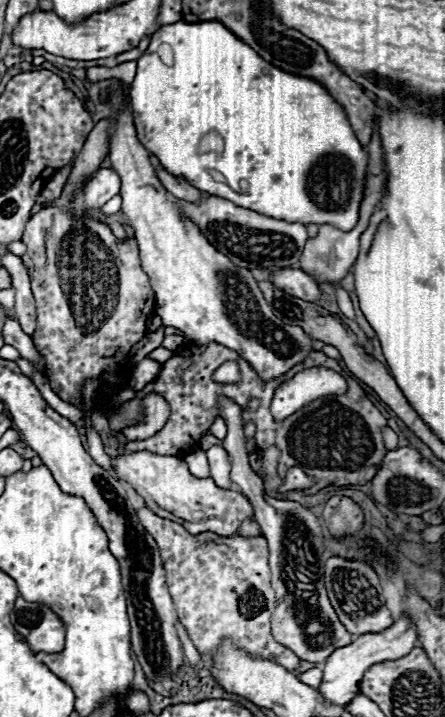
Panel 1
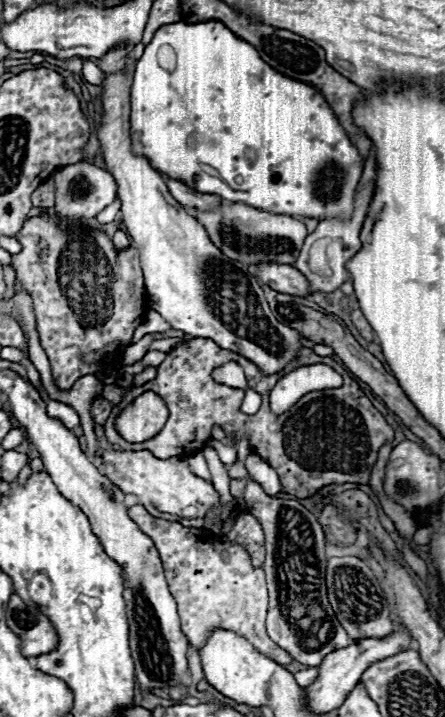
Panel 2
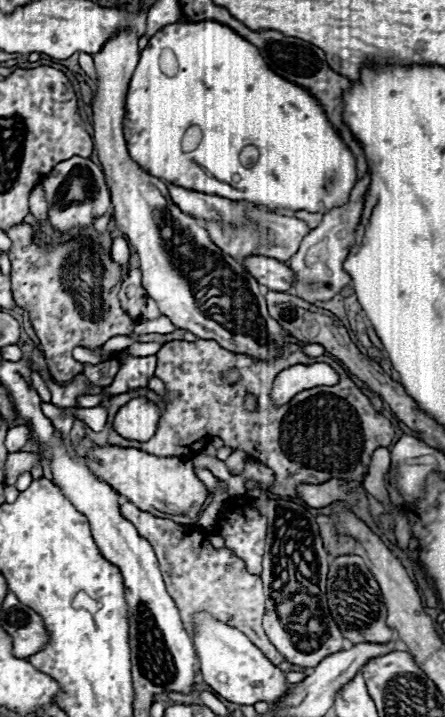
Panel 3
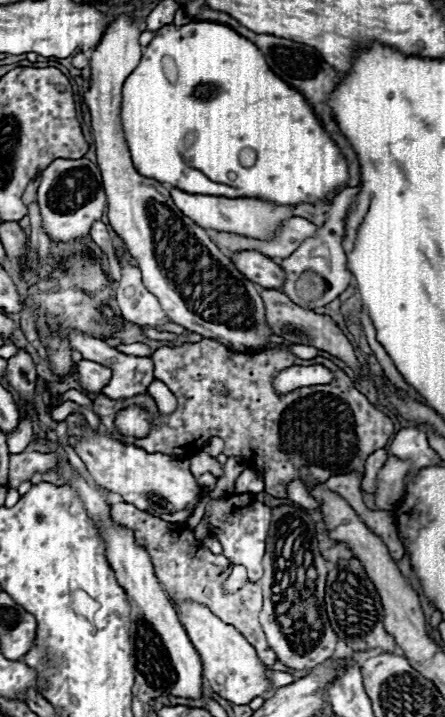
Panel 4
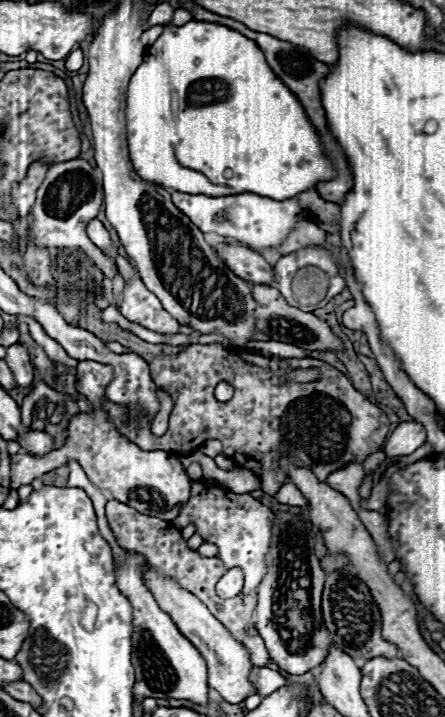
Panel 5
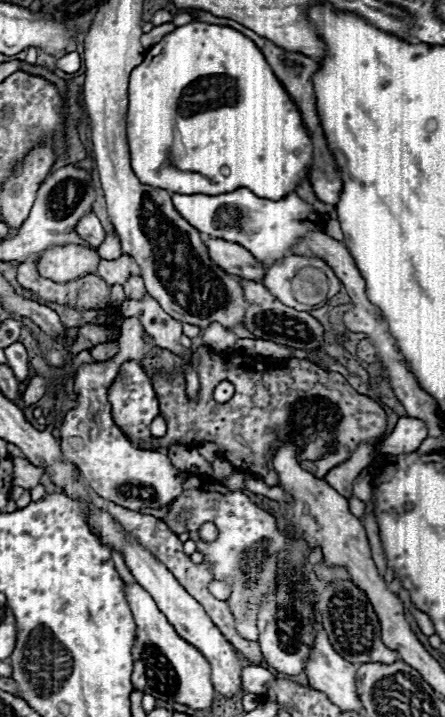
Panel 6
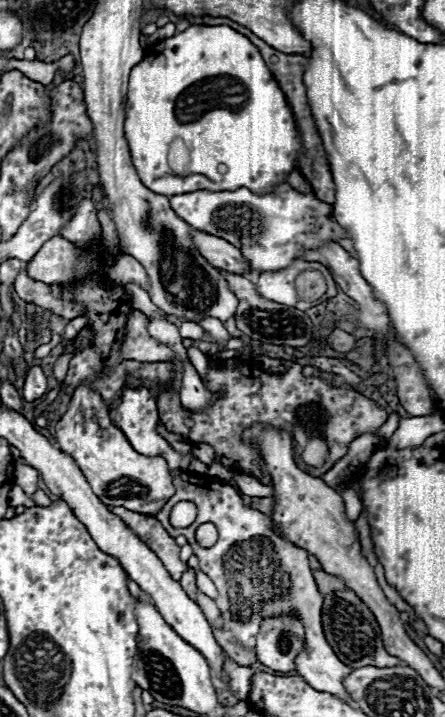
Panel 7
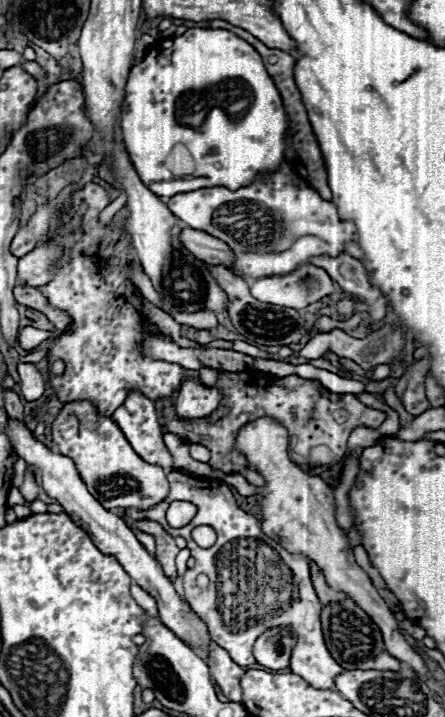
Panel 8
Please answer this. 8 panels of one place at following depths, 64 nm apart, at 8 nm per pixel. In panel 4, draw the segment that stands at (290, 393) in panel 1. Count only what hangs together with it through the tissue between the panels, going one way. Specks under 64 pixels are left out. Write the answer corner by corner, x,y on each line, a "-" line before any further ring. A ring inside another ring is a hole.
322,364
314,366
292,366
282,370
274,378
274,390
278,394
288,394
296,388
306,388
306,386
316,386
316,384
330,384
334,380
334,374
324,368

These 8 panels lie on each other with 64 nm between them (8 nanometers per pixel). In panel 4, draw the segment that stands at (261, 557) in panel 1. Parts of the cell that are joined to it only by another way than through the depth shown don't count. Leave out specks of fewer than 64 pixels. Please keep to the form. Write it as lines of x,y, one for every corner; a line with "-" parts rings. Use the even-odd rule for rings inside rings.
126,502
112,504
110,514
118,524
132,528
134,538
140,544
144,544
144,548
148,548
156,576
172,600
176,600
176,602
198,602
198,604
208,606
212,610
212,614
216,614
226,624
232,624
240,634
244,634
244,638
256,648
256,652
264,664
272,666
278,662
278,658
276,658
274,650
268,646
264,630
258,622
258,616
262,610
262,588
260,588
260,584
246,580
240,590
236,590
234,594
226,594
222,586
228,580
234,564
224,554
212,554
208,548
204,548
202,542
196,540
192,530
188,530
182,524
156,518
156,516
142,512
142,510
134,508
132,504
126,504

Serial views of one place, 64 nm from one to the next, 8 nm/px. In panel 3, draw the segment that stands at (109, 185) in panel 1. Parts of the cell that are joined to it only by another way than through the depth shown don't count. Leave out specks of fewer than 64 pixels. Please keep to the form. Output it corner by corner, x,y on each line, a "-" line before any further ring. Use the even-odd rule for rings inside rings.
72,158
56,164
52,172
42,180
46,200
50,200
48,218
56,232
66,234
74,226
90,226
98,216
110,208
110,188
102,168
98,168
88,158

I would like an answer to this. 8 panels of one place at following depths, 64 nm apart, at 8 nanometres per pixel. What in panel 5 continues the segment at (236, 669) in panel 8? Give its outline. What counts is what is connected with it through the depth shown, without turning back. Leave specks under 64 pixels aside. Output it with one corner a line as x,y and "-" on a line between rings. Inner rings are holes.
254,668
252,670
252,682
254,686
258,688
258,694
272,694
274,690
278,690
280,686
286,686
286,678
276,672
276,670
270,670
270,668

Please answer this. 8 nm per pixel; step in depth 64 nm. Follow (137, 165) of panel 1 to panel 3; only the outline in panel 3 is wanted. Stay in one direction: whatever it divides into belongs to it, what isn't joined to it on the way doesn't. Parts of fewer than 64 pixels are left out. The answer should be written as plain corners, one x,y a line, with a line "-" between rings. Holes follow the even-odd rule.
128,30
116,34
98,54
94,54
98,72
98,90
92,98
94,148
98,150
98,158
110,186
114,222
140,258
142,284
148,296
176,328
188,330
202,340
216,340
230,352
272,362
288,344
290,334
268,314
266,300
256,278
248,274
242,262
224,256
198,220
184,214
162,192
166,184
146,172
128,154
124,138
126,94
138,56
138,38

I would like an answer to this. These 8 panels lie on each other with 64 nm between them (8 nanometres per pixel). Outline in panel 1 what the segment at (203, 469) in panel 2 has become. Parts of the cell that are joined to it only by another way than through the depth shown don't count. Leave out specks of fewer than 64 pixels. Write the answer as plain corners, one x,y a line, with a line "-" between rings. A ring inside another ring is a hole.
200,448
192,450
184,460
186,460
186,464
190,466
190,472
192,472
194,476
198,476
198,478
208,478
208,476
210,476
208,460
206,460
206,452
204,452
204,450
200,450

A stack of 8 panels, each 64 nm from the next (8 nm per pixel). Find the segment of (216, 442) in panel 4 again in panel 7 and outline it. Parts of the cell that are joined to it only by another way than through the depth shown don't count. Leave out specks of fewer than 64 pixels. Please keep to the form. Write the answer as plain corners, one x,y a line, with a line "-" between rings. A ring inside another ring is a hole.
200,443
198,445
194,445
192,451
198,460
207,465
210,465
214,460
214,450
208,444

